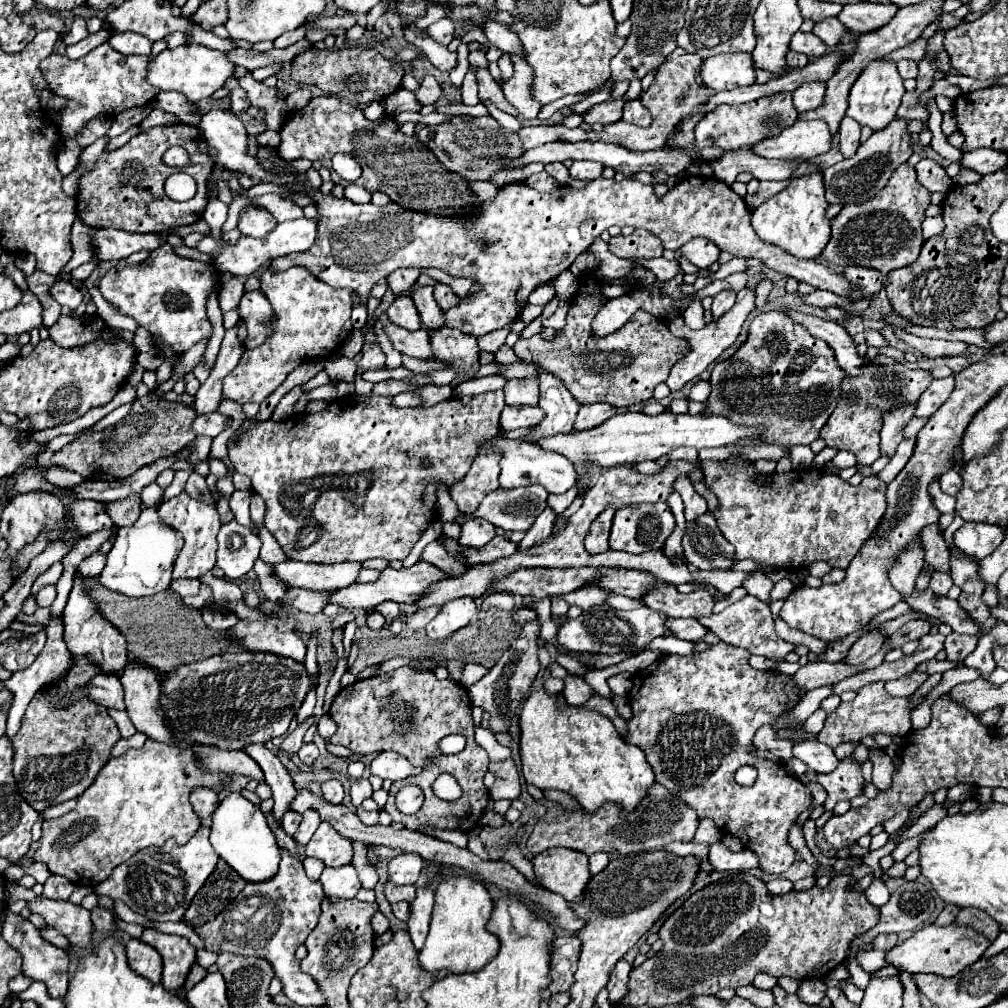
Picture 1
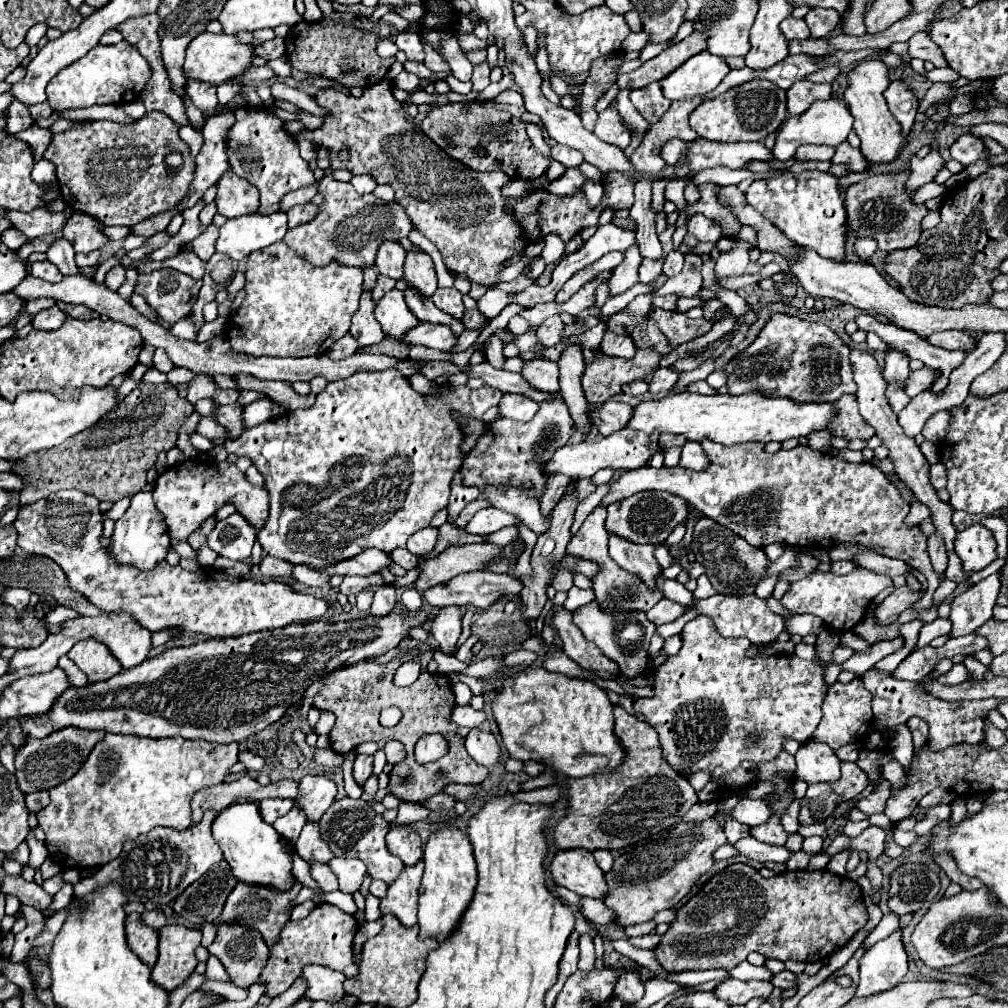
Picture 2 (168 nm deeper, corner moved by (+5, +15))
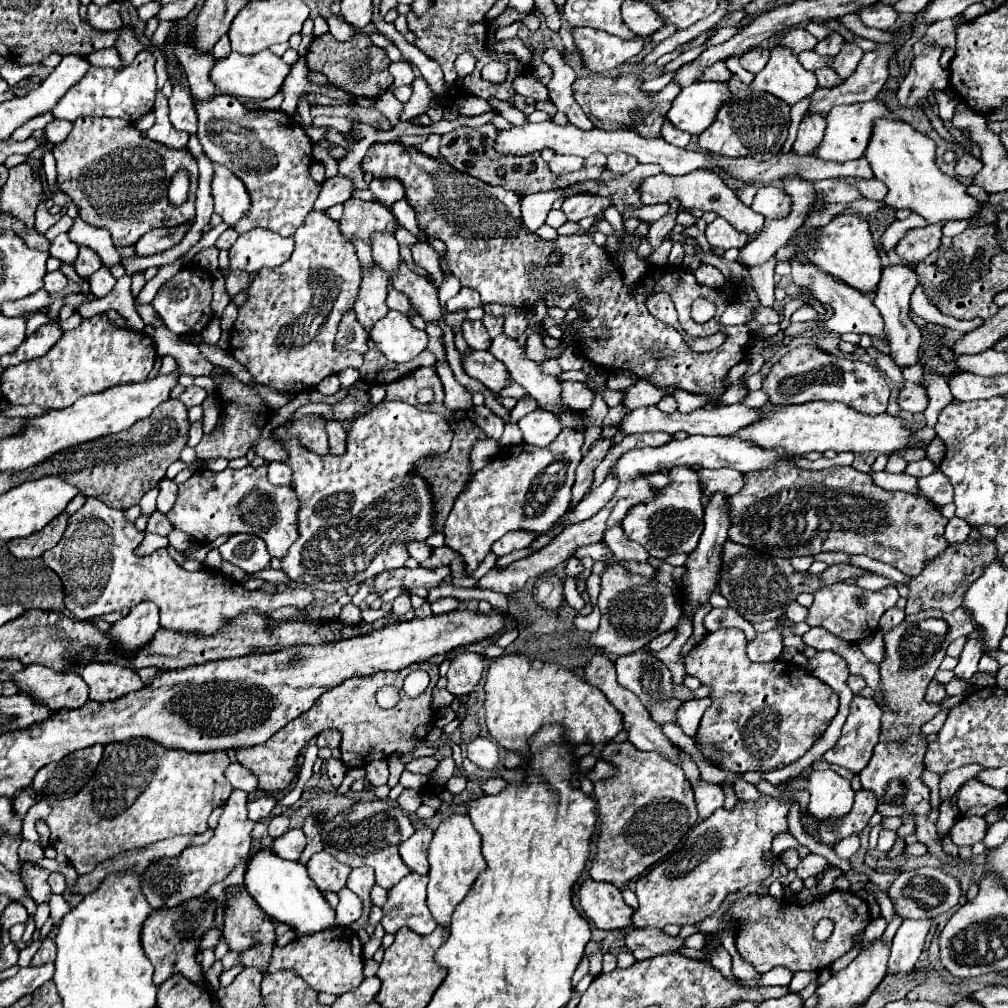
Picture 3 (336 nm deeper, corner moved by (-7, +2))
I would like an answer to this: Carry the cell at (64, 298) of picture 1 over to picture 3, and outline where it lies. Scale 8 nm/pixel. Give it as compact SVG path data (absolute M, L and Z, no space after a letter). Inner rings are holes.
M53 271L53 273L47 273L43 277L45 281L45 291L47 293L59 293L67 287L67 277L61 273L61 271Z

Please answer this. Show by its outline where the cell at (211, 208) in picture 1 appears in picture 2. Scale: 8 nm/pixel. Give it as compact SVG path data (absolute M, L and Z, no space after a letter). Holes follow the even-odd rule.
M277 212L271 216L261 216L261 214L239 216L227 220L221 226L217 252L227 254L233 260L243 260L251 252L283 240L285 232L287 232L285 212Z

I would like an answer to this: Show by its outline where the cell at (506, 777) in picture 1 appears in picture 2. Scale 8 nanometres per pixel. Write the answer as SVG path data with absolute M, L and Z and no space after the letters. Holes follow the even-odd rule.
M471 728L471 732L465 736L465 748L475 762L487 768L493 768L501 756L495 736L479 728Z

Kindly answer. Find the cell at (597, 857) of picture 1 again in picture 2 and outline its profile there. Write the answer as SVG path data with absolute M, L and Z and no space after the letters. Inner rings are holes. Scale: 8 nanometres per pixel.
M595 850L593 856L595 856L595 860L597 860L597 864L599 864L599 868L601 868L603 872L609 872L609 870L611 870L611 866L613 866L613 856L611 856L607 850Z

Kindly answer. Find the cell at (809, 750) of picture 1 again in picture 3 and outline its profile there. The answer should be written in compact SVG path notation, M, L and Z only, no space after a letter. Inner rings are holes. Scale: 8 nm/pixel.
M833 769L811 771L811 775L807 777L807 791L811 795L809 811L819 819L839 817L851 811L853 805L851 783Z

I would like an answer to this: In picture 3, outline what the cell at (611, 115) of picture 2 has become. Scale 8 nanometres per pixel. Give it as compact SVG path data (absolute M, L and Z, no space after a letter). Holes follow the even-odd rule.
M613 153L607 157L607 167L613 173L629 173L631 169L637 167L639 161L635 161L635 157L627 155L627 153Z

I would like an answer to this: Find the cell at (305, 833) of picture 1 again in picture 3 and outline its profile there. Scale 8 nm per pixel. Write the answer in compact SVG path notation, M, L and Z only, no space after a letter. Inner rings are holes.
M291 829L287 831L285 835L277 837L271 845L271 849L283 857L283 859L291 859L291 861L297 861L305 849L305 833L301 829Z

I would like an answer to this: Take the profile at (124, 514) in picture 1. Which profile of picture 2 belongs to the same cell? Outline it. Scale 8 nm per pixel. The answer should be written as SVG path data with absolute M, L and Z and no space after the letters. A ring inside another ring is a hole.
M141 382L127 398L121 400L119 408L99 424L75 434L63 446L33 452L13 464L11 472L27 480L21 490L21 504L33 504L65 488L79 488L107 502L135 496L135 492L147 484L147 472L155 464L157 454L175 446L179 428L191 412L193 406L179 398L175 386L167 382Z

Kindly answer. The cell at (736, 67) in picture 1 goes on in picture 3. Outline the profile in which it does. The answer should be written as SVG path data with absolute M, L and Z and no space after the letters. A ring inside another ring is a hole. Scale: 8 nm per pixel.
M697 81L695 85L683 87L681 93L673 99L667 119L681 131L687 131L691 135L701 135L715 121L717 111L729 101L729 97L731 97L731 89L723 81Z

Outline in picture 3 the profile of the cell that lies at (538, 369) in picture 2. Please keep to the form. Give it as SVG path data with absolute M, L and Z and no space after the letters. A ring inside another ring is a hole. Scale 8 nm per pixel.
M563 381L563 403L571 409L589 409L593 403L593 393L585 383Z

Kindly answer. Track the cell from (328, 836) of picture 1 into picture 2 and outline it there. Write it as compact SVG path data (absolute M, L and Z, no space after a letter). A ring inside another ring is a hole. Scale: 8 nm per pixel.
M305 824L301 836L295 844L295 850L305 862L329 864L329 860L333 858L333 852L327 848L327 844L323 844L323 840L319 836L319 826L317 824Z

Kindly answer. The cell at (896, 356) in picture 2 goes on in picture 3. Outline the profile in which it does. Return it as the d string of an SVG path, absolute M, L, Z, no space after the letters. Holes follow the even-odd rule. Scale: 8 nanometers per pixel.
M905 263L887 265L883 269L881 281L879 281L879 287L875 293L875 301L873 301L875 307L881 311L883 321L885 321L885 333L887 333L887 341L891 347L891 357L895 359L895 363L901 369L919 363L919 347L923 343L921 329L909 317L909 297L911 297L915 287L917 287L917 275L909 265L905 265Z

